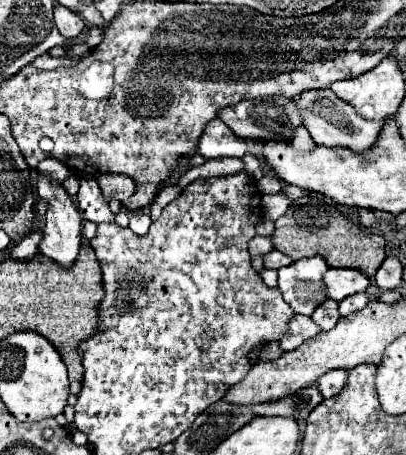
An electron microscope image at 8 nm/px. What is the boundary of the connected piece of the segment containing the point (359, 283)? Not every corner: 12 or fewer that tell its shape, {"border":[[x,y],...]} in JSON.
{"border":[[328,269],[322,279],[326,295],[342,301],[370,285],[368,275]]}

